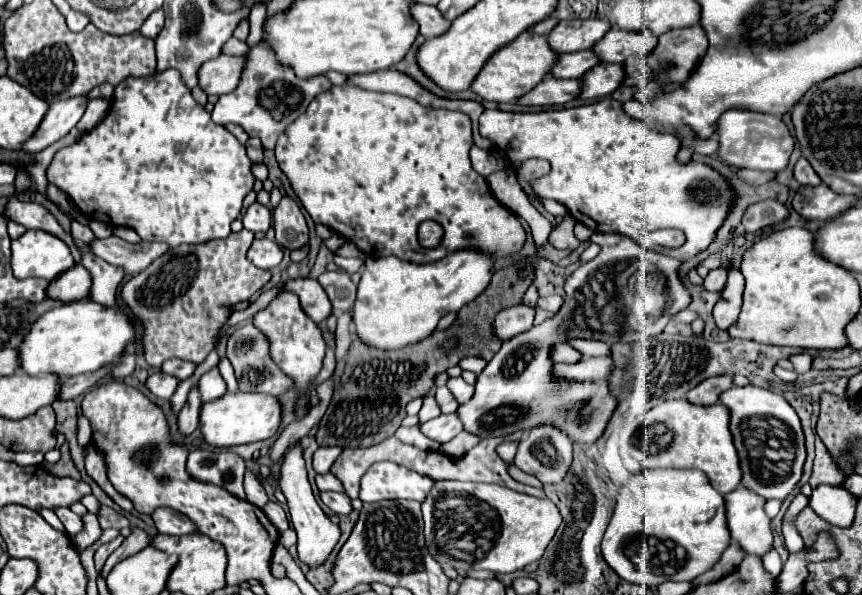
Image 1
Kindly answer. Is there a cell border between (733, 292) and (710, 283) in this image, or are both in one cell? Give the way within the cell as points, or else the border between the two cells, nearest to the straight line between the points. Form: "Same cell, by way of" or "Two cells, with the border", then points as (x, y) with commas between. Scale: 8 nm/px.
Two cells, with the border (720, 293), (723, 291), (723, 288), (725, 287), (727, 281), (727, 267)

